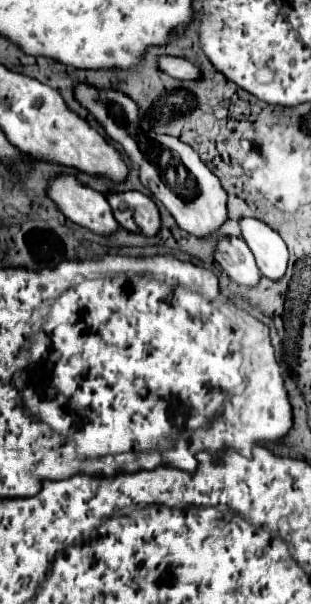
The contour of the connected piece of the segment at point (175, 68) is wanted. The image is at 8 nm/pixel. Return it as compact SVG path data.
M159 57L159 67L175 77L175 79L185 79L185 81L199 81L203 77L203 73L199 73L201 69L197 65L191 65L191 61L187 59L179 59L179 57Z

